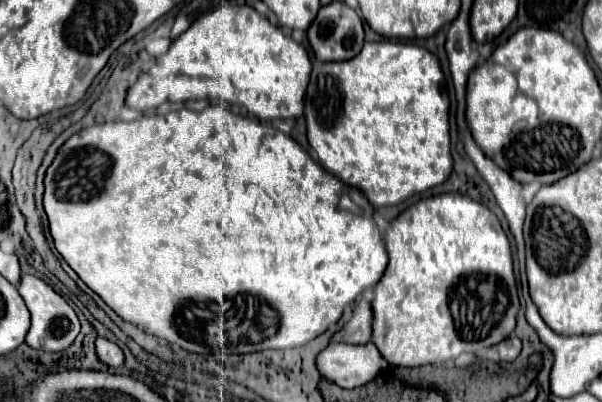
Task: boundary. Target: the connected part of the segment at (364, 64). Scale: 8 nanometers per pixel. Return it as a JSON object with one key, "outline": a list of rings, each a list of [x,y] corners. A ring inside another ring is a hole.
{"outline":[[[378,41],[378,43],[364,43],[362,51],[348,59],[348,61],[336,61],[336,63],[312,63],[312,77],[308,83],[306,91],[306,101],[304,101],[304,117],[306,117],[306,137],[310,147],[316,151],[320,165],[336,175],[342,183],[360,189],[366,199],[374,207],[384,207],[384,205],[396,205],[404,199],[408,199],[414,193],[422,193],[434,185],[440,185],[446,181],[446,177],[452,171],[452,155],[450,155],[450,135],[448,135],[448,105],[450,105],[448,93],[443,90],[442,83],[444,75],[440,71],[438,59],[426,51],[424,47],[410,45],[410,43],[394,43],[394,41]]]}

